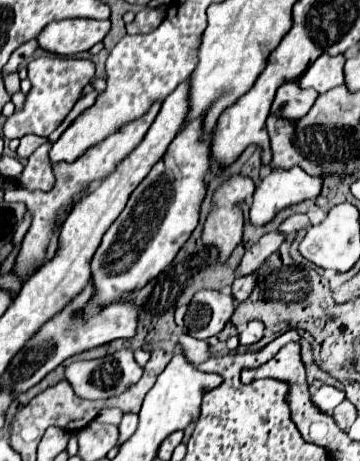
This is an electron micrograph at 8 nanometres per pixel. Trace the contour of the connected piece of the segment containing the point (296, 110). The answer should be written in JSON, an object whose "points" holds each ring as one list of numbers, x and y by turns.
{"points":[[297,81,285,83,277,89,275,101,271,105,271,113,275,117,285,117,287,121,297,121,313,107,319,93,315,89,301,89]]}

